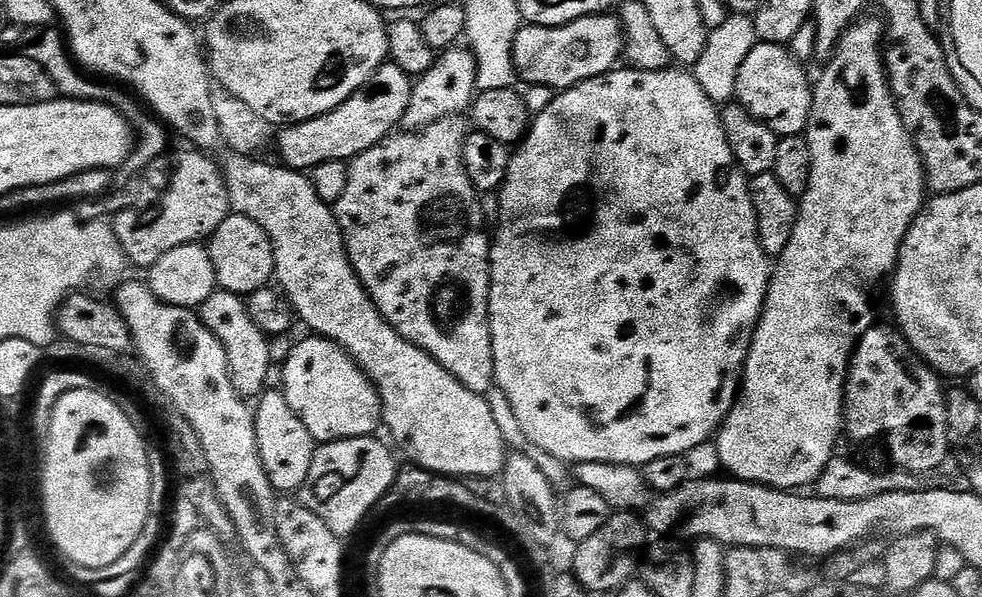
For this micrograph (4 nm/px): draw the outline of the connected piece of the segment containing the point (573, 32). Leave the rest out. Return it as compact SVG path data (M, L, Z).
M601 14L598 16L587 16L586 18L578 18L574 22L570 22L566 26L538 26L537 24L525 23L518 30L518 34L514 38L514 50L512 57L514 58L514 66L521 81L525 80L528 84L537 84L540 88L556 88L552 90L563 90L573 88L582 82L586 82L590 78L598 78L602 74L613 71L621 63L624 54L624 27L620 25L620 17L616 14Z

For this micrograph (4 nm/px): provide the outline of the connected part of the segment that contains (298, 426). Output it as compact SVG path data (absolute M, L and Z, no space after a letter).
M265 391L255 401L254 415L258 434L258 454L262 454L262 466L273 488L280 494L299 493L302 482L306 480L306 474L310 472L310 462L318 447L317 441L312 439L310 430L302 426L302 418L298 418L298 414L290 410L290 402L286 402L283 391Z

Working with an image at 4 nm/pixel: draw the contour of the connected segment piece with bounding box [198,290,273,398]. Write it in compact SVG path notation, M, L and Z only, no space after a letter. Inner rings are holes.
M217 290L206 298L206 302L198 309L198 315L206 330L222 342L222 350L226 350L228 374L232 377L234 390L240 397L256 398L265 391L266 370L273 366L270 358L270 338L262 330L258 330L258 322L250 318L250 310L245 297L235 296L232 292Z

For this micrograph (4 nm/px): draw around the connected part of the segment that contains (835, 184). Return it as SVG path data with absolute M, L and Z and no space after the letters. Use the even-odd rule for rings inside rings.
M864 14L857 19L856 23L848 25L848 29L841 36L838 46L832 51L832 56L823 65L824 73L820 76L820 81L817 79L815 81L814 87L812 89L812 109L810 110L810 118L808 119L808 126L806 129L806 135L808 138L808 145L810 146L810 158L812 159L812 165L810 166L810 186L806 186L806 194L799 197L798 207L796 210L796 221L794 222L794 234L790 234L790 243L786 246L786 250L782 250L782 254L775 257L774 267L770 272L770 279L768 282L768 293L764 299L764 312L760 315L760 321L758 326L754 330L752 335L752 345L748 351L748 357L744 363L744 375L740 381L740 390L734 402L734 406L728 411L728 417L724 420L723 424L720 425L718 429L718 435L715 437L714 443L716 449L718 450L718 458L720 459L721 469L729 477L735 478L737 480L747 480L749 484L765 484L767 488L779 488L781 490L804 490L807 486L815 485L816 480L819 475L822 474L822 470L825 470L826 464L830 462L833 456L837 455L838 448L836 448L836 443L840 440L840 432L842 436L842 429L845 427L844 423L844 385L848 383L848 364L852 360L852 351L856 348L856 343L864 337L866 330L870 330L876 323L876 291L880 287L887 285L889 283L890 277L896 271L896 263L900 257L900 247L902 242L906 238L906 234L910 230L910 226L914 221L916 221L916 216L922 209L924 209L926 203L926 181L924 179L924 162L921 160L918 150L914 146L912 141L912 136L906 130L906 126L902 122L902 118L898 114L896 109L896 103L892 97L892 91L888 85L888 74L884 71L884 54L882 51L882 45L886 40L886 24L879 15L872 16L876 14Z

